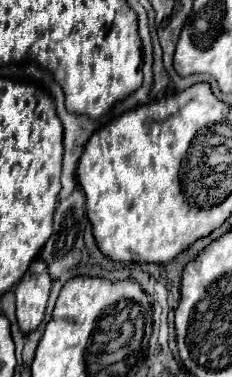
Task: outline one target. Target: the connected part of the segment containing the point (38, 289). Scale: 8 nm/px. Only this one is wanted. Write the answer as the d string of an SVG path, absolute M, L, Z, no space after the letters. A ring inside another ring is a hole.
M36 259L16 285L16 317L22 333L32 333L44 319L52 279L42 259Z

